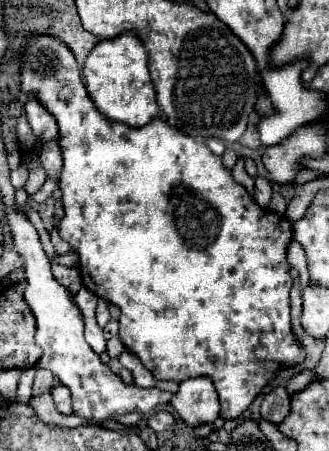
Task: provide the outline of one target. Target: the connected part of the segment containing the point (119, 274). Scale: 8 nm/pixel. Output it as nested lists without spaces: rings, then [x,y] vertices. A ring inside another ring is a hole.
[[[46,35],[26,37],[26,45],[24,45],[24,51],[22,51],[22,61],[24,61],[24,65],[20,65],[20,91],[24,91],[26,95],[36,97],[36,99],[42,103],[42,107],[46,107],[46,111],[50,111],[52,117],[54,117],[56,123],[58,123],[58,145],[60,145],[60,151],[62,151],[62,157],[64,157],[64,169],[62,169],[62,177],[60,177],[60,191],[62,191],[62,205],[64,205],[64,213],[66,213],[66,217],[64,217],[64,219],[60,221],[60,225],[58,225],[58,233],[60,233],[60,237],[62,237],[66,243],[70,243],[70,245],[78,251],[78,255],[80,255],[78,267],[80,267],[82,285],[84,285],[88,291],[92,291],[94,295],[98,295],[100,299],[110,301],[110,303],[114,303],[114,305],[120,307],[122,315],[120,315],[120,333],[118,333],[118,335],[120,335],[124,347],[130,349],[130,351],[142,361],[142,365],[144,365],[156,379],[184,381],[184,379],[190,379],[190,377],[208,375],[208,377],[212,377],[214,387],[216,387],[218,397],[220,397],[220,405],[222,405],[220,415],[226,417],[226,419],[238,417],[242,411],[248,409],[248,405],[250,405],[250,403],[254,401],[254,397],[262,391],[262,387],[274,377],[274,373],[278,371],[280,365],[294,365],[294,363],[300,363],[300,361],[304,359],[304,351],[302,351],[300,345],[296,343],[296,339],[294,339],[294,335],[292,335],[292,327],[290,327],[290,299],[288,299],[288,291],[290,291],[290,287],[292,287],[292,277],[290,277],[290,273],[288,273],[288,271],[290,271],[290,265],[288,265],[288,261],[286,261],[286,247],[288,247],[288,243],[290,243],[290,239],[292,239],[292,223],[290,223],[284,215],[280,217],[278,213],[272,213],[272,211],[268,211],[268,209],[262,211],[262,209],[248,197],[246,189],[244,189],[240,183],[234,181],[232,173],[222,165],[222,159],[220,159],[218,155],[214,155],[204,143],[196,143],[190,135],[178,131],[178,127],[168,125],[164,119],[158,119],[158,117],[156,117],[156,119],[152,119],[150,123],[146,123],[146,127],[144,127],[144,125],[142,125],[142,127],[130,127],[130,125],[124,125],[124,123],[108,121],[108,119],[94,107],[92,99],[88,97],[88,91],[86,91],[84,79],[82,79],[82,71],[80,71],[80,67],[78,67],[76,59],[74,59],[74,53],[70,53],[70,49],[66,49],[66,45],[62,45],[60,41],[56,41],[56,37],[46,37]]]

